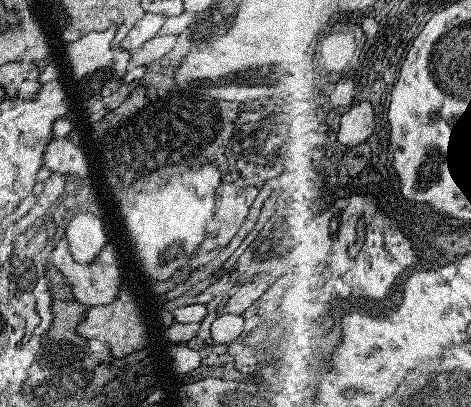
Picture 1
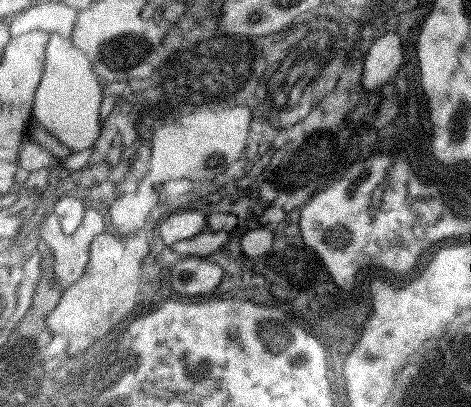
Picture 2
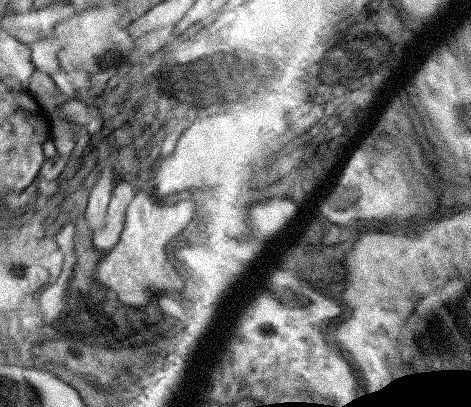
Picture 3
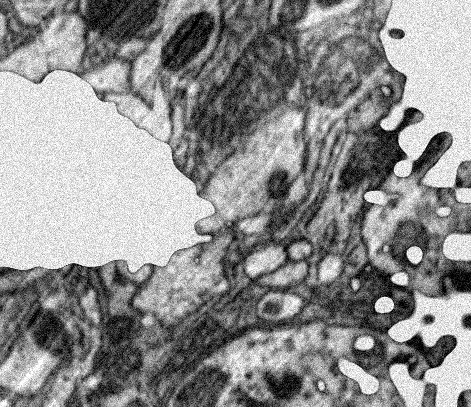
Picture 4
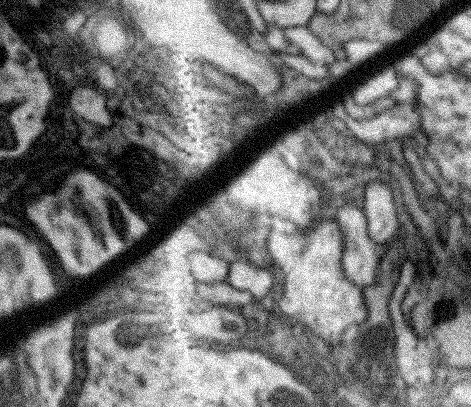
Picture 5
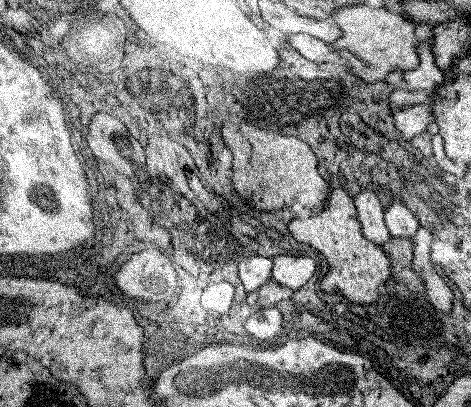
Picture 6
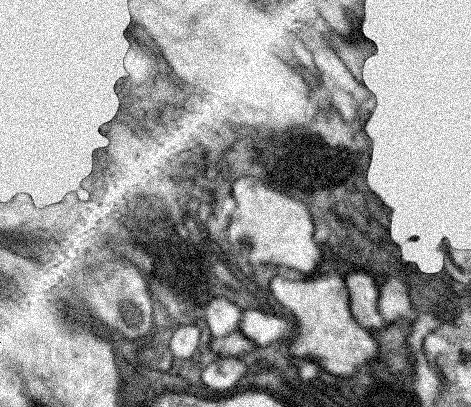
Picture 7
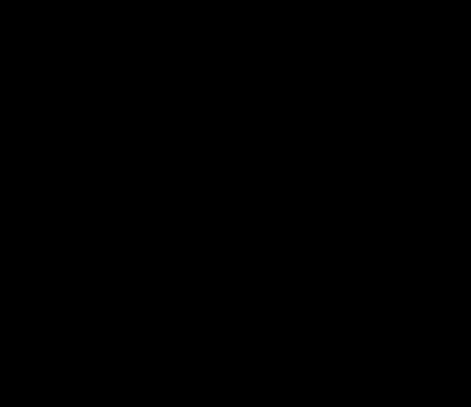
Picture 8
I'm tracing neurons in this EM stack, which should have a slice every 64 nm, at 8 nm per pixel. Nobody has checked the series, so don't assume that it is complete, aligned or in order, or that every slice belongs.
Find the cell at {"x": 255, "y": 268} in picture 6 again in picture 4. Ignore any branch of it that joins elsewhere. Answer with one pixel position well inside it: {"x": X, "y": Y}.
{"x": 298, "y": 250}

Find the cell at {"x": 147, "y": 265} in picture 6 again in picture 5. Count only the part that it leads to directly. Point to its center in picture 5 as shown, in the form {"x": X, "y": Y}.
{"x": 103, "y": 233}

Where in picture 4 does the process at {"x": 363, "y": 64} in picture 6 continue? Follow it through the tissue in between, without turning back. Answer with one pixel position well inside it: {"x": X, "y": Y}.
{"x": 184, "y": 32}

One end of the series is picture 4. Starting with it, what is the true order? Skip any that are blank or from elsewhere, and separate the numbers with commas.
4, 2, 1, 5, 3, 7, 6

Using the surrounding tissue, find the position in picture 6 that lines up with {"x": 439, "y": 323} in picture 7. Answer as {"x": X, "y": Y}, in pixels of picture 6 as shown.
{"x": 441, "y": 227}

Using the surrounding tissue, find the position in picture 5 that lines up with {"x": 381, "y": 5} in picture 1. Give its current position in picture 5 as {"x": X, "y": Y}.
{"x": 62, "y": 0}

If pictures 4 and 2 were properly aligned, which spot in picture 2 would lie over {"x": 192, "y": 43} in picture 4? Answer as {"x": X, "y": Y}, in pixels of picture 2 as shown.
{"x": 137, "y": 53}

